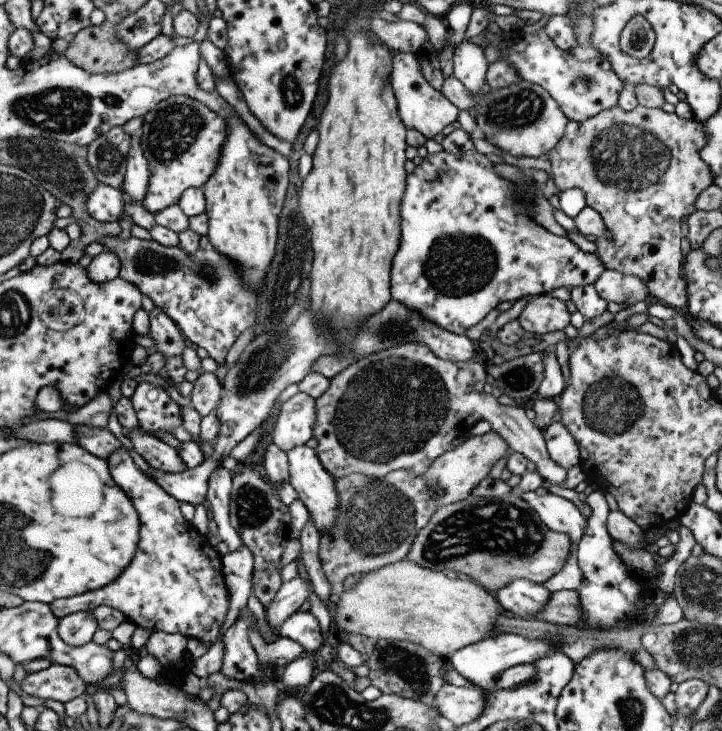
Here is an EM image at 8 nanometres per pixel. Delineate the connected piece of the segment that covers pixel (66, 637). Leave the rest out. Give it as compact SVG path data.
M82 611L59 619L57 631L68 646L81 647L92 642L92 636L98 629L92 611Z

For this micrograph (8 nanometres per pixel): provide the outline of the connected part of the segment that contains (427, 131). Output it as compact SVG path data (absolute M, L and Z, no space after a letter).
M392 52L390 84L394 88L398 116L407 130L418 130L427 139L433 139L439 132L446 132L457 125L460 109L454 106L442 92L432 88L423 77L420 58L417 53Z

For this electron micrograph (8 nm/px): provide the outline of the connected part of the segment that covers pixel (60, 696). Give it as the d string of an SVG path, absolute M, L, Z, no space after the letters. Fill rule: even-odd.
M50 665L38 672L27 672L20 686L30 696L63 703L84 694L88 687L78 672L68 665Z

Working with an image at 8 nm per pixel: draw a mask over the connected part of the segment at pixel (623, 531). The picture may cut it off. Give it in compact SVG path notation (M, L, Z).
M618 509L609 511L607 518L608 534L614 541L619 541L631 549L647 547L648 541L642 529Z

